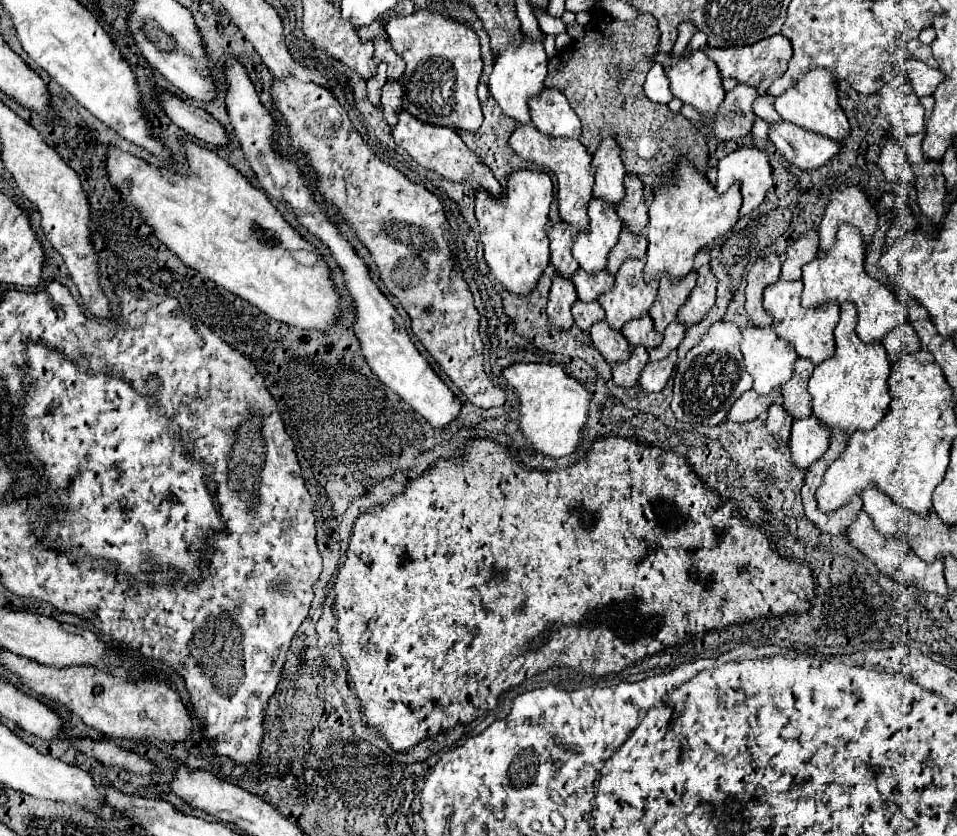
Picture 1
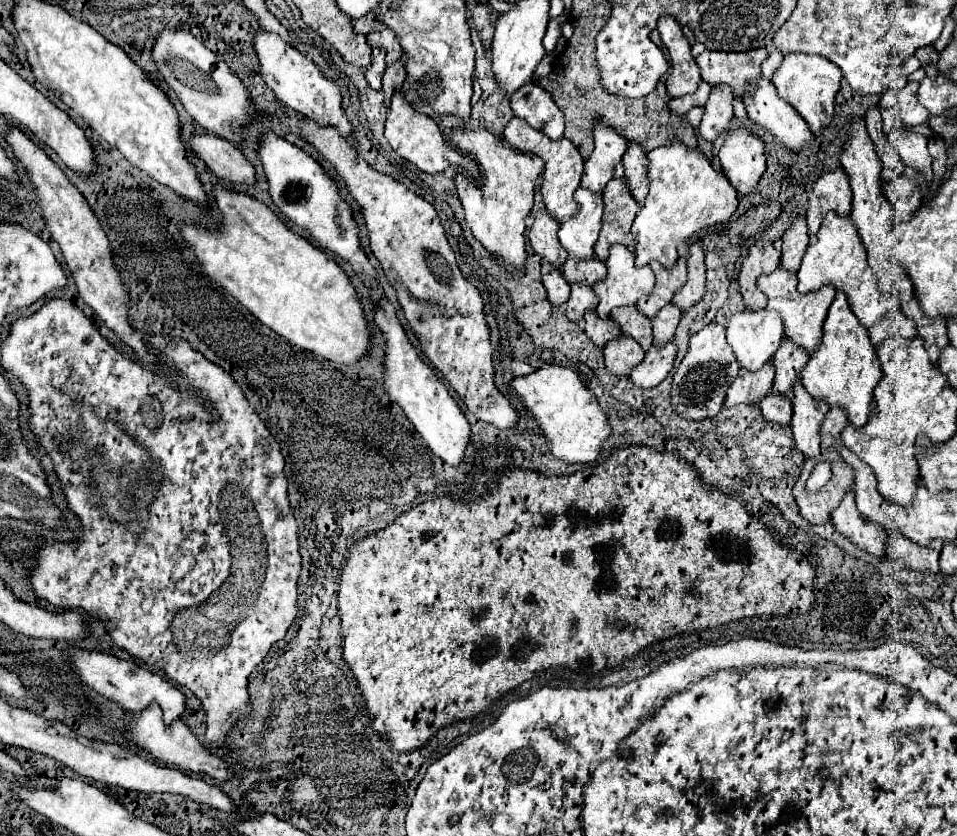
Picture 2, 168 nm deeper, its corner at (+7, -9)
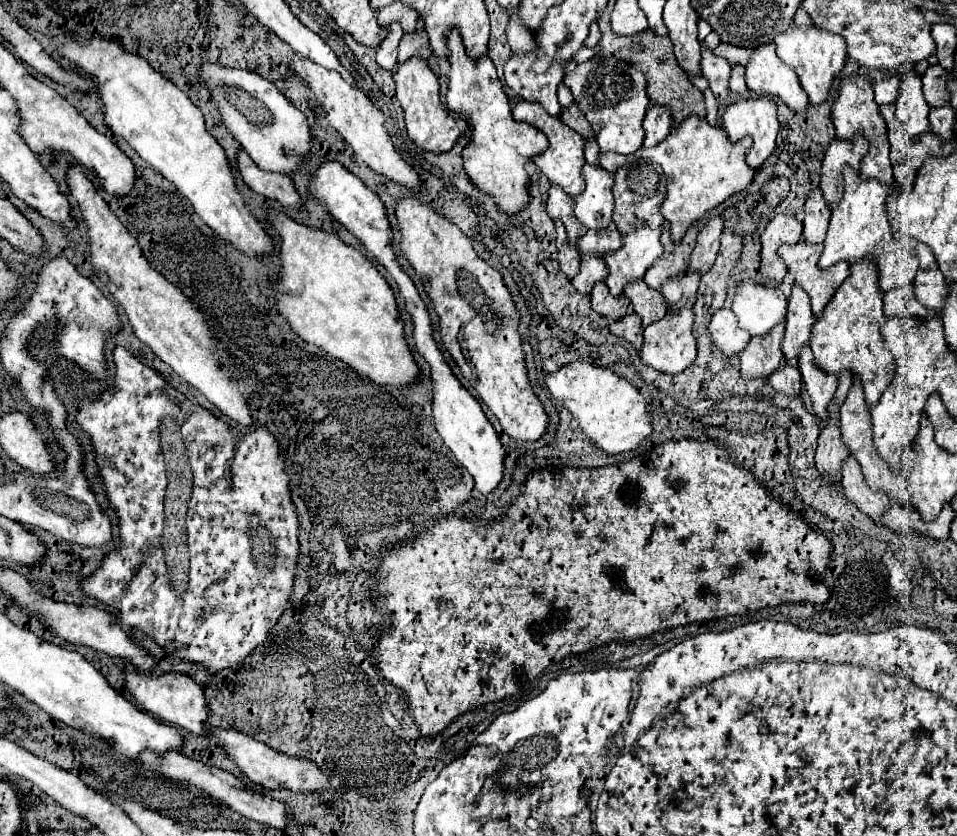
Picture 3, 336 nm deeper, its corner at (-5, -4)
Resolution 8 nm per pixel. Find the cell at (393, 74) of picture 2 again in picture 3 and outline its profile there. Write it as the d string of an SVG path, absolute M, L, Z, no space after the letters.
M419 30L419 32L413 32L413 34L407 34L403 36L401 44L399 44L399 56L397 56L397 62L405 62L409 58L429 58L431 56L431 48L429 48L429 38L427 38L427 32L425 30Z

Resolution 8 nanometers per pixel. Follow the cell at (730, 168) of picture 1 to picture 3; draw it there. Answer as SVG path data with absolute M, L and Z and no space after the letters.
M751 96L751 98L739 100L725 110L723 122L725 122L725 130L731 138L731 142L741 142L745 136L749 136L753 140L753 148L747 154L747 164L751 168L757 170L775 152L775 138L779 134L779 122L777 122L777 104L771 98Z

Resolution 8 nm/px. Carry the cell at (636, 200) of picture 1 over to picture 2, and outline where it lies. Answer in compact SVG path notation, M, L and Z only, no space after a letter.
M629 143L629 149L623 157L623 167L625 167L625 177L631 187L631 193L639 203L643 203L649 191L649 177L647 177L649 159L639 143Z

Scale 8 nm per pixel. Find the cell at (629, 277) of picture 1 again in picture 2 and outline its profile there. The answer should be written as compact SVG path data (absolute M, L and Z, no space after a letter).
M613 245L605 263L605 279L593 285L593 291L599 297L595 311L603 319L619 305L635 305L639 297L651 293L655 283L651 267L635 267L635 251L625 245Z

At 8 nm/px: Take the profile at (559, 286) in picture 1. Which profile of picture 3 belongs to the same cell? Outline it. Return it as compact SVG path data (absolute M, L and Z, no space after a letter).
M555 222L555 228L557 228L557 262L561 266L561 270L565 272L565 276L569 280L575 278L575 274L579 272L579 252L575 246L569 246L567 244L567 234L565 234L565 228L561 222Z

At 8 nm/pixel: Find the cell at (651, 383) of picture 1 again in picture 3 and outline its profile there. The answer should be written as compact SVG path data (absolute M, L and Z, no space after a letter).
M683 308L679 314L667 314L663 320L653 322L645 328L645 344L641 348L643 364L665 372L665 374L679 374L683 372L697 356L697 344L693 336L693 310Z

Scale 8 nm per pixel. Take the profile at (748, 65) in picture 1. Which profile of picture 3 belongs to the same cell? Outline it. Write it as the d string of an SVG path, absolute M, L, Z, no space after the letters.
M719 44L715 50L713 50L717 56L723 56L727 58L733 66L745 66L747 60L751 60L751 54L753 54L753 48L739 48L739 46L731 46L731 44Z

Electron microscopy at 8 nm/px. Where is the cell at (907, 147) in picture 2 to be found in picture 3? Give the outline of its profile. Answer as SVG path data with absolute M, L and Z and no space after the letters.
M915 70L907 72L901 78L901 86L899 86L899 96L895 102L895 118L901 122L901 126L905 128L907 136L911 140L915 140L917 136L921 136L923 132L929 132L929 106L925 102L925 96L921 92L921 78L917 76Z

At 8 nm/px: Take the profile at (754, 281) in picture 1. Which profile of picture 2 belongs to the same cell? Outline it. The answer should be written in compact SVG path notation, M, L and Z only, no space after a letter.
M757 239L749 247L749 255L745 257L739 273L739 285L741 295L745 299L745 307L759 309L767 307L767 297L757 289L757 277L761 273L771 273L775 267L779 267L781 249L767 239Z

